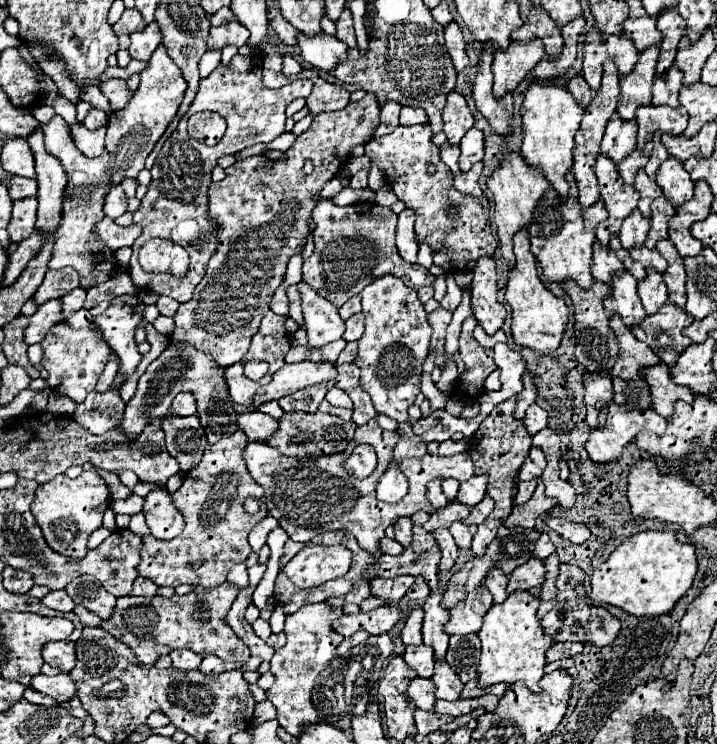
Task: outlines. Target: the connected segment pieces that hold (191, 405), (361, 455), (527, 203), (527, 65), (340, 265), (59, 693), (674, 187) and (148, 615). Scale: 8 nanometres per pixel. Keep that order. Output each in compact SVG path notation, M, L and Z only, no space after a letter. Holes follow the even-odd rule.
M177 394L175 400L173 400L173 414L177 416L193 416L197 414L197 402L195 402L195 396L193 394Z
M367 444L363 446L357 446L353 450L353 454L345 460L345 470L353 476L353 478L367 478L375 466L377 466L377 456L375 456L375 450Z
M511 152L509 156L505 156L499 164L499 168L487 178L487 188L493 194L493 202L495 202L495 226L497 226L497 240L503 252L503 258L509 266L515 264L515 254L513 254L513 236L521 230L527 228L531 224L533 218L533 210L539 202L539 198L543 196L543 192L547 190L549 182L543 176L543 172L539 168L533 168L525 162L525 158L521 158L519 152Z
M533 38L529 42L511 42L507 50L495 50L493 58L493 94L495 98L513 92L517 84L543 58L543 42Z
M321 200L313 210L317 224L315 250L303 262L303 282L307 282L321 298L327 298L333 306L341 308L349 298L361 294L361 290L383 274L393 274L405 282L405 286L419 290L427 286L429 270L419 264L405 262L395 246L397 214L379 204L359 202L351 206L335 206L331 200Z
M37 674L29 688L41 692L41 694L47 694L51 698L55 698L61 706L67 706L69 698L77 694L77 688L75 688L75 682L71 680L69 674L57 674L57 676L45 676L45 674Z
M667 158L659 170L657 170L657 176L655 176L657 184L661 186L663 194L675 204L683 204L691 198L693 194L693 180L689 178L687 170L683 168L683 164L675 158Z
M223 582L213 590L199 588L199 590L193 590L185 595L173 594L171 598L123 596L123 598L117 598L115 614L107 622L103 622L101 628L107 630L109 634L113 634L123 644L127 644L135 652L137 660L145 666L155 666L159 656L165 656L177 648L189 648L201 656L215 654L221 660L229 660L229 662L245 662L251 656L249 648L231 630L231 626L225 624L225 620L223 620L231 608L233 600L237 598L237 594L239 594L237 586ZM197 606L205 606L205 610L211 614L209 622L203 624L193 618L193 612Z

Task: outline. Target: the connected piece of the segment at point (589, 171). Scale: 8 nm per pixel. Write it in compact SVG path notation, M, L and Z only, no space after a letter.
M605 60L603 64L603 82L601 88L597 90L595 98L591 100L591 104L585 110L585 116L581 120L581 128L575 134L575 148L573 148L573 168L575 168L575 178L577 178L577 188L579 188L579 202L583 208L593 206L599 200L599 188L597 188L597 178L595 178L595 160L599 156L599 146L601 146L601 138L603 138L603 130L609 122L609 118L613 116L615 108L617 108L617 100L619 100L619 72L613 60Z

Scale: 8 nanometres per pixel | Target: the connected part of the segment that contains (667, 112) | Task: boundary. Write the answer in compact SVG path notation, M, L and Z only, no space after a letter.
M641 106L637 110L637 122L639 122L639 134L637 134L637 146L643 148L655 132L665 134L683 134L687 128L687 110L679 108L665 108L665 106Z

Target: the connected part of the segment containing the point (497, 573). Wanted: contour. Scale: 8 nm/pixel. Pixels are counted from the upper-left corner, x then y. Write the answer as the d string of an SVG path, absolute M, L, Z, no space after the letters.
M491 570L491 574L487 574L485 578L485 586L493 594L493 602L503 602L507 598L507 592L505 592L507 576L503 574L503 570Z

